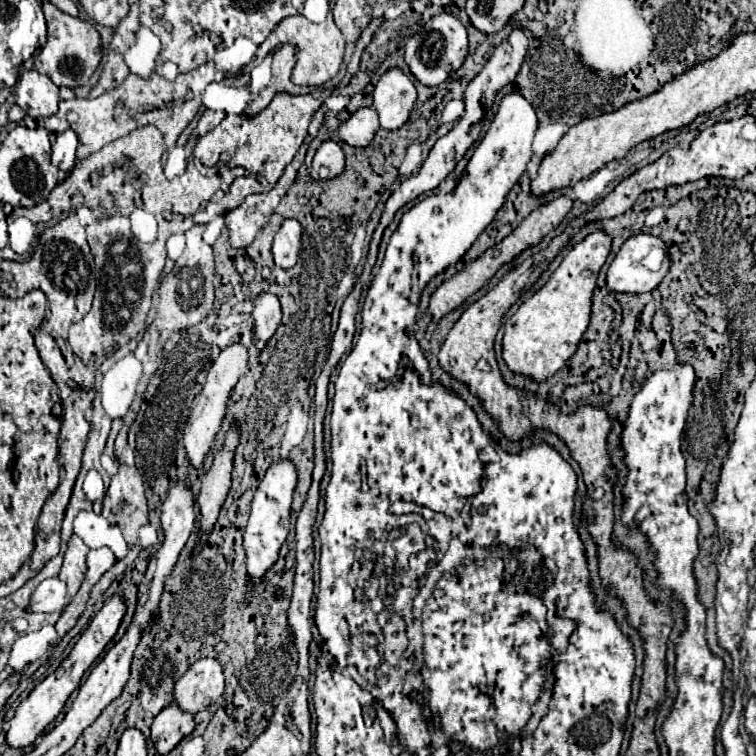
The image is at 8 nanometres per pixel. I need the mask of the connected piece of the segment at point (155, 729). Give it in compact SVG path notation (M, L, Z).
M177 705L165 707L151 725L151 741L157 753L167 755L179 741L191 735L195 729L195 721L191 713L183 713Z

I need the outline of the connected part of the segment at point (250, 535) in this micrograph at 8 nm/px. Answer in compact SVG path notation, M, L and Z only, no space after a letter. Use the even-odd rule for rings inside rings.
M279 461L267 469L263 481L255 489L251 517L243 535L245 537L243 547L247 553L247 573L249 573L251 585L259 585L263 581L265 573L275 565L279 557L279 549L287 539L289 517L291 517L291 497L293 497L295 485L297 485L295 465L291 461Z

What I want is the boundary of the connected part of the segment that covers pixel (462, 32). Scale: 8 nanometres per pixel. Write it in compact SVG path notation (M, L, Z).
M439 13L431 17L405 45L405 61L421 85L439 85L453 71L457 71L467 57L467 29L459 17L451 13Z

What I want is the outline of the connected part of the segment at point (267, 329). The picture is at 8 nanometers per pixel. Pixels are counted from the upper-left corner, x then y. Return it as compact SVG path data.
M259 293L253 299L253 341L257 351L263 351L269 339L275 335L277 327L281 325L281 303L279 297L273 293Z

